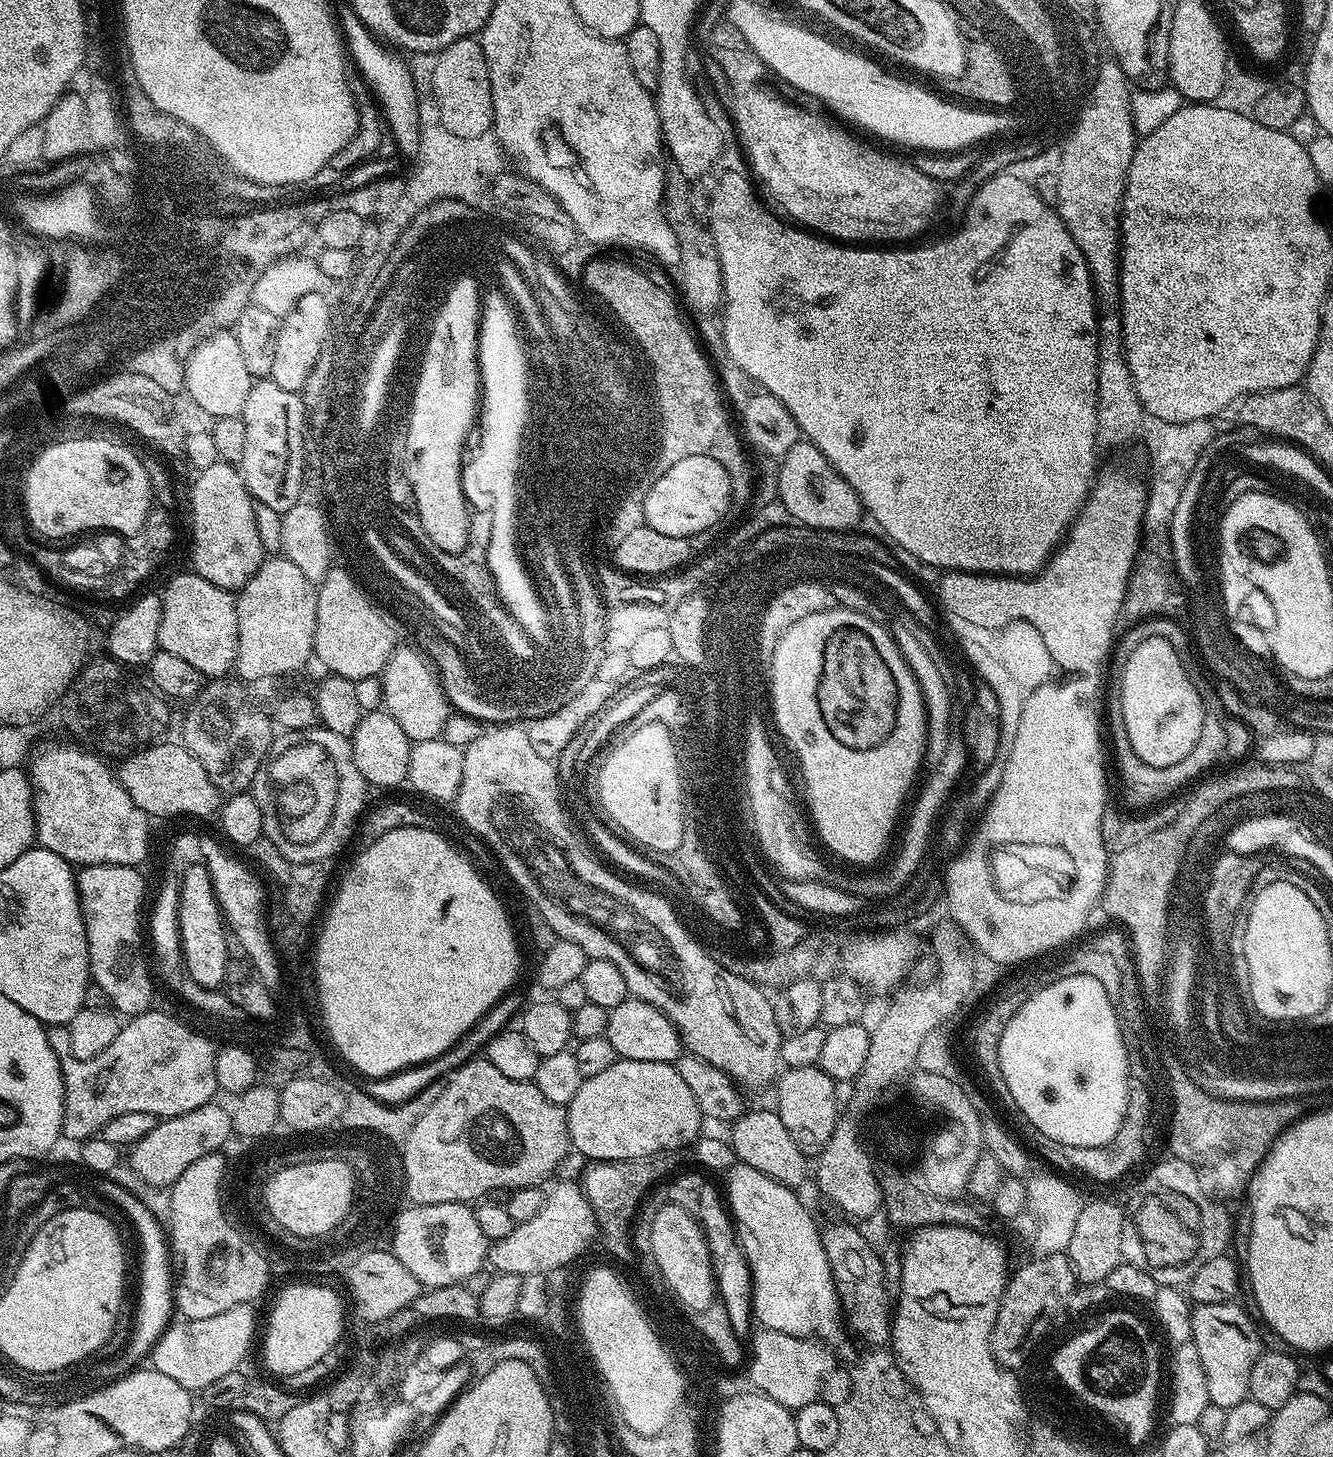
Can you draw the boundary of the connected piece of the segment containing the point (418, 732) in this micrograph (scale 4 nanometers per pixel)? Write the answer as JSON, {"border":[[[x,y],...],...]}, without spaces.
{"border":[[[393,648],[386,662],[380,676],[384,691],[384,708],[394,718],[394,722],[402,726],[409,741],[438,740],[441,739],[446,718],[450,714],[450,703],[441,678],[426,659],[425,653],[412,648]]]}

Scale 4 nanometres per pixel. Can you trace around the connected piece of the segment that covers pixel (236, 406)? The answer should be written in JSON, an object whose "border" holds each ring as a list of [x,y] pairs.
{"border":[[[217,331],[211,338],[201,342],[192,351],[192,355],[188,357],[188,362],[184,368],[184,386],[187,395],[190,397],[191,402],[193,400],[202,411],[209,412],[209,417],[238,416],[243,413],[246,406],[246,394],[250,394],[254,377],[250,374],[250,370],[246,370],[246,358],[242,358],[242,346],[238,346],[236,337],[231,331]]]}

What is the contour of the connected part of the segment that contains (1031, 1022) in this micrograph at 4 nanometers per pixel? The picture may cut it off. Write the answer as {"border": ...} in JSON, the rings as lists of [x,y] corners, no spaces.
{"border":[[[1072,976],[1067,977],[1063,982],[1054,982],[1054,986],[1040,986],[1033,996],[1029,995],[1023,1006],[1010,1018],[1006,1030],[1002,1034],[1000,1043],[1000,1069],[1004,1085],[1010,1090],[1012,1103],[1022,1110],[1022,1114],[1042,1134],[1054,1138],[1054,1142],[1062,1142],[1066,1146],[1078,1146],[1079,1148],[1089,1148],[1090,1146],[1102,1146],[1118,1134],[1118,1130],[1124,1121],[1128,1099],[1124,1096],[1124,1060],[1128,1052],[1124,1045],[1123,1034],[1119,1028],[1118,1014],[1112,1009],[1113,997],[1108,995],[1101,982],[1090,976]]]}

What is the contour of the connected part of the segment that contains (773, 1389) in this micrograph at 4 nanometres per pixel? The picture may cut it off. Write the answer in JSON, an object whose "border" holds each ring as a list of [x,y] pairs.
{"border":[[[764,1328],[757,1331],[750,1340],[750,1359],[746,1364],[748,1380],[752,1383],[749,1385],[762,1395],[774,1398],[774,1402],[786,1409],[801,1408],[820,1399],[822,1382],[834,1367],[832,1352],[829,1345],[819,1340]]]}

